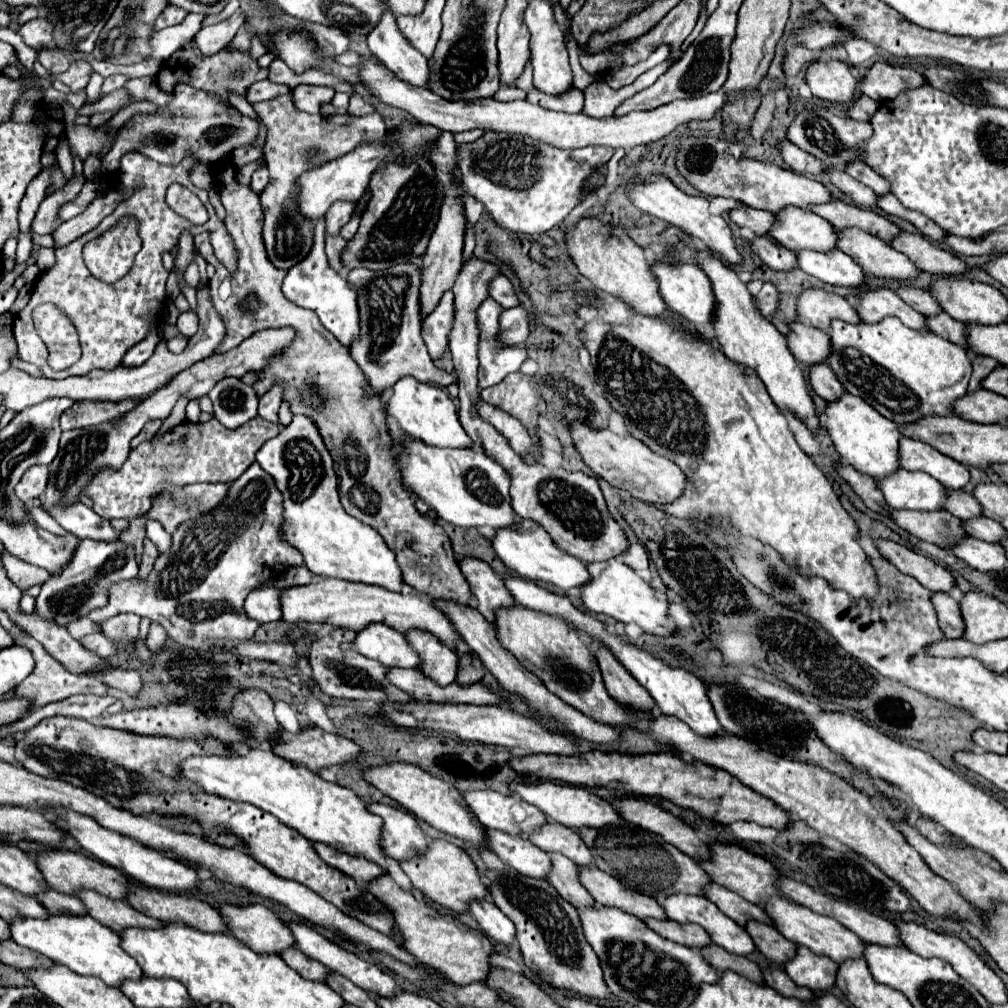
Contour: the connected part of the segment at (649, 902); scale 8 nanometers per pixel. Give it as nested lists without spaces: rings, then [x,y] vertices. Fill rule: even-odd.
[[[596,866],[578,868],[578,878],[580,878],[580,884],[592,894],[592,898],[602,906],[624,908],[624,912],[630,912],[638,918],[648,918],[648,916],[660,918],[660,920],[666,918],[656,898],[626,888],[620,880],[608,876]]]

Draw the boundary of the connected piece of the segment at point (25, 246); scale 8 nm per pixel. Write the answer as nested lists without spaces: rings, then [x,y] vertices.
[[[26,232],[26,234],[20,234],[18,236],[18,252],[16,252],[16,262],[24,262],[28,260],[30,252],[32,252],[32,232]]]

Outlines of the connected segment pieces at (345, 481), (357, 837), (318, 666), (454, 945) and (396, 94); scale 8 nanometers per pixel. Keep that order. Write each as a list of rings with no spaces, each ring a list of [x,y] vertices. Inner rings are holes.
[[[224,156],[212,164],[212,172],[220,202],[226,208],[226,228],[234,238],[240,256],[238,272],[228,280],[228,270],[214,256],[210,233],[203,232],[194,238],[200,256],[216,266],[216,274],[208,282],[210,300],[226,326],[226,336],[220,342],[220,348],[216,348],[216,354],[232,350],[246,340],[246,336],[252,336],[260,328],[294,328],[294,342],[288,344],[284,352],[276,352],[268,366],[258,372],[258,380],[252,384],[256,396],[268,392],[272,384],[282,382],[284,400],[290,404],[290,412],[310,416],[316,422],[316,428],[334,460],[334,472],[338,476],[340,502],[344,510],[380,532],[388,548],[396,554],[404,582],[416,588],[418,594],[432,600],[456,600],[466,604],[470,588],[460,572],[458,560],[454,558],[448,534],[444,528],[440,528],[440,524],[416,510],[416,496],[412,496],[412,492],[404,492],[404,488],[400,488],[400,474],[396,472],[392,452],[388,452],[392,438],[386,426],[386,402],[382,402],[382,398],[372,390],[364,372],[352,360],[350,350],[344,348],[320,324],[318,316],[312,310],[292,304],[282,294],[280,286],[288,272],[274,268],[274,264],[268,260],[262,240],[264,214],[260,198],[248,186],[242,186],[236,180],[232,158]],[[248,296],[256,296],[258,308],[246,306]]]
[[[248,748],[230,756],[190,756],[178,764],[178,774],[200,786],[202,792],[254,804],[256,808],[274,814],[280,822],[296,828],[308,840],[330,844],[352,856],[364,856],[386,868],[386,854],[380,846],[380,816],[370,814],[366,804],[360,802],[350,788],[326,782],[318,774],[308,772],[308,768],[300,768],[300,764],[276,756],[272,750]]]
[[[336,628],[332,634],[318,638],[312,642],[312,654],[308,658],[310,668],[312,668],[312,678],[314,682],[320,686],[320,690],[328,696],[334,698],[348,698],[348,700],[372,700],[376,704],[384,704],[384,702],[404,702],[408,704],[410,698],[404,690],[396,688],[394,684],[390,684],[386,680],[388,668],[372,658],[362,656],[356,650],[344,650],[340,648],[342,642],[352,642],[356,636],[354,630],[344,630],[344,628]]]
[[[388,874],[370,882],[370,892],[384,902],[396,918],[396,924],[404,936],[404,948],[422,964],[444,972],[456,984],[484,982],[490,974],[490,956],[494,954],[494,946],[480,930],[472,930],[466,924],[458,922],[450,914],[440,914],[430,904],[414,898],[412,890],[402,890]]]
[[[378,60],[362,62],[360,66],[360,82],[368,90],[368,94],[380,98],[388,106],[396,106],[412,114],[420,124],[430,124],[440,130],[448,132],[464,132],[472,128],[480,130],[494,130],[494,132],[512,132],[512,134],[526,134],[530,138],[542,140],[556,148],[584,148],[584,146],[612,146],[612,148],[626,148],[632,150],[640,144],[656,142],[668,136],[676,126],[686,124],[688,120],[700,118],[710,120],[716,112],[726,104],[724,90],[712,92],[708,96],[692,98],[692,100],[674,100],[672,104],[660,106],[648,112],[630,112],[626,116],[610,116],[610,118],[590,118],[582,112],[566,114],[566,112],[552,112],[542,106],[534,106],[528,100],[514,100],[514,102],[498,102],[494,98],[480,98],[480,100],[444,100],[426,88],[416,88],[406,84],[404,80],[396,78],[392,70],[388,70]]]

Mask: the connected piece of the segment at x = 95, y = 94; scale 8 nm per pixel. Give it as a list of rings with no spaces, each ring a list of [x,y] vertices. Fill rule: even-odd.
[[[92,74],[92,80],[90,80],[90,84],[88,84],[88,88],[86,88],[86,104],[94,104],[94,102],[98,102],[100,100],[100,96],[102,96],[102,84],[104,84],[104,78],[100,76],[100,74]]]

